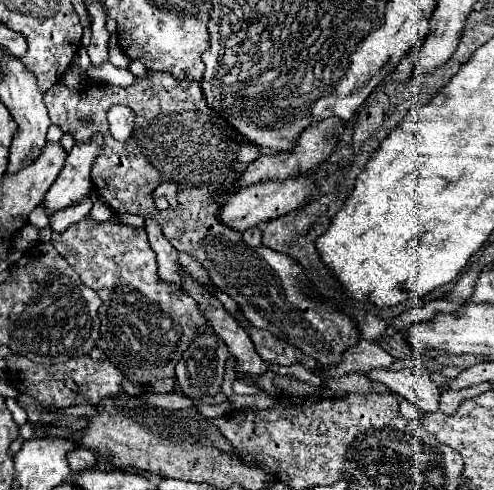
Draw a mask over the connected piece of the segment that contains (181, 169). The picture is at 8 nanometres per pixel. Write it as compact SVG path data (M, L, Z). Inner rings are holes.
M148 71L144 77L136 77L130 87L116 87L106 83L90 83L84 81L78 91L72 91L64 83L52 85L44 93L44 105L50 111L52 125L58 125L64 133L72 135L74 141L88 143L92 139L92 133L104 135L104 145L100 147L94 163L92 163L92 185L100 197L106 199L106 203L112 207L114 213L132 213L140 215L144 219L154 219L160 223L164 237L178 249L190 253L194 259L198 259L210 273L214 285L230 295L240 309L244 311L244 317L260 329L268 329L272 335L280 337L282 341L298 347L304 355L314 357L318 363L332 365L342 361L342 353L350 347L354 347L360 341L360 331L356 323L342 315L340 311L334 311L330 305L318 303L304 295L306 273L298 263L292 263L292 259L284 253L272 251L268 247L248 247L242 241L242 233L236 233L234 229L228 229L226 225L220 225L216 221L216 213L220 205L212 205L212 193L224 193L240 173L260 155L260 149L256 145L244 145L232 127L224 125L222 117L216 117L212 109L208 109L204 95L200 95L200 83L198 81L180 81L172 77L170 73L158 73ZM112 105L126 105L134 111L134 131L126 141L116 141L108 131L108 119L106 113ZM90 117L92 123L84 123L82 119ZM172 181L178 187L178 205L170 207L166 211L160 211L154 207L154 189L160 183Z

